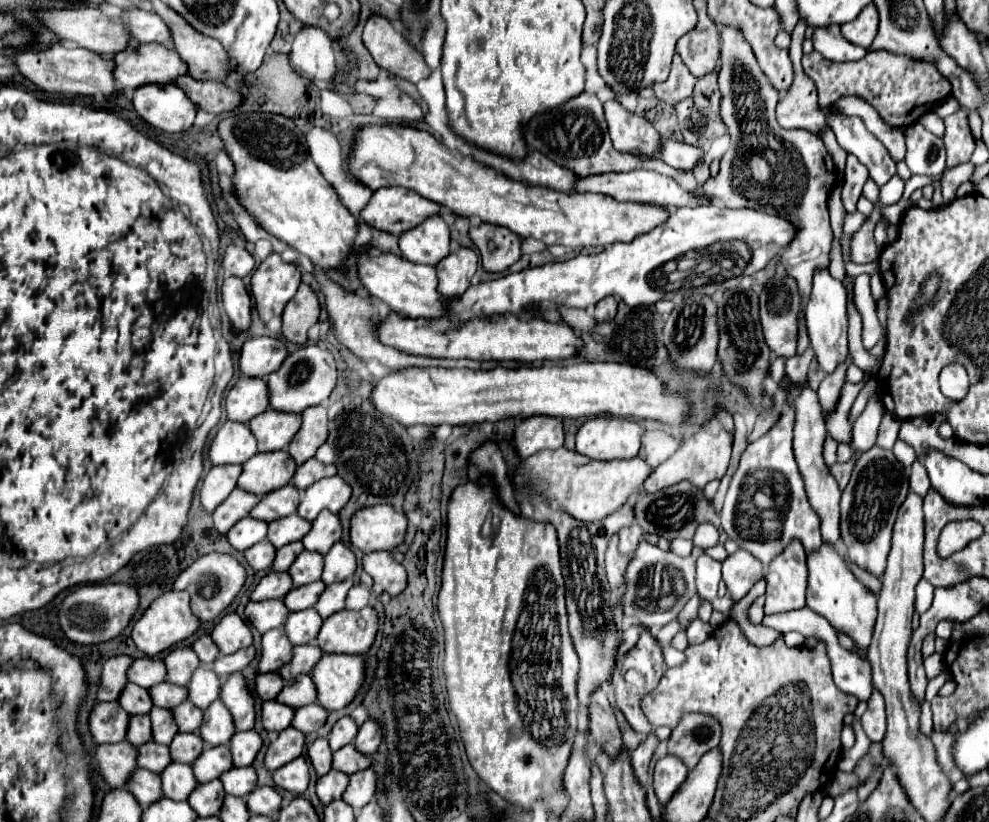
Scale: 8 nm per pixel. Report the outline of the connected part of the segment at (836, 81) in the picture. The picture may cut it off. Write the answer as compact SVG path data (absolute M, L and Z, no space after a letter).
M814 51L802 57L802 67L804 73L816 83L822 107L832 105L844 95L860 95L878 111L886 125L896 129L906 129L914 125L920 115L928 113L936 103L952 95L950 81L942 77L934 63L926 63L906 55L894 55L890 51L872 51L852 63L834 63Z

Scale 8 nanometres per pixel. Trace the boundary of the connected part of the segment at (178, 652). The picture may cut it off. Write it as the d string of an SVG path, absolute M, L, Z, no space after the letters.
M178 647L164 657L164 663L168 671L168 681L176 685L188 685L194 669L200 665L200 659L190 647Z

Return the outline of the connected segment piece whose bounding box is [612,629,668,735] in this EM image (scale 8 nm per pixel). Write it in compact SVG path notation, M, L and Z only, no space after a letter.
M642 629L638 643L624 655L616 657L616 667L612 673L612 685L614 685L614 693L616 693L616 705L618 709L624 713L624 717L628 719L628 723L632 725L634 731L638 733L650 733L652 725L646 721L646 715L642 713L640 701L644 695L648 695L660 681L660 677L666 673L666 663L662 657L662 645L656 641L656 637L648 631Z

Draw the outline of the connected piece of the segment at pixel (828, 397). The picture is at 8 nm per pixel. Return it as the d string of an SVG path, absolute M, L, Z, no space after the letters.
M848 357L832 375L828 375L828 377L820 383L818 395L820 395L820 405L822 405L822 409L824 409L824 415L828 415L828 413L834 409L834 405L836 405L836 401L838 401L838 397L840 397L840 389L842 389L844 379L846 379L846 365L848 365L848 363L852 363L850 357Z

